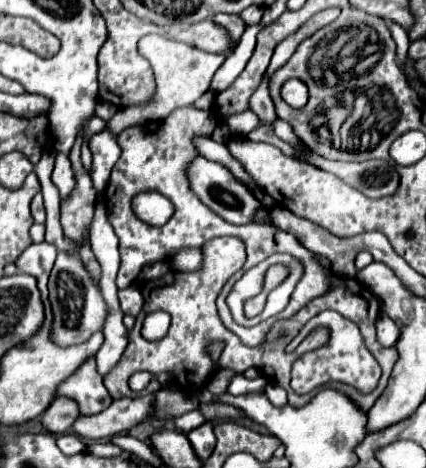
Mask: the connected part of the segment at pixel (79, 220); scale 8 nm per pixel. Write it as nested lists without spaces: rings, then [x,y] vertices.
[[[79,130],[75,144],[69,152],[69,158],[73,162],[75,176],[77,176],[77,186],[71,192],[71,196],[61,202],[61,224],[63,224],[65,236],[73,238],[77,244],[81,244],[81,240],[87,236],[87,230],[89,230],[89,224],[93,218],[93,206],[95,206],[93,184],[91,184],[89,174],[83,170],[81,158],[79,158],[83,136],[85,136],[85,132]]]

